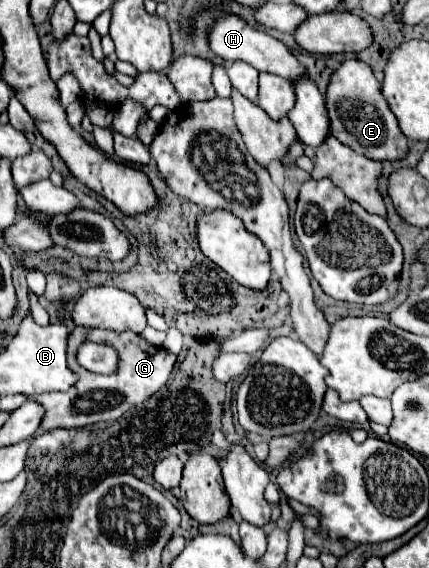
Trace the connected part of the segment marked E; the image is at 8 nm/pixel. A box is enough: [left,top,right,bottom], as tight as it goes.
[325,59,407,161]

